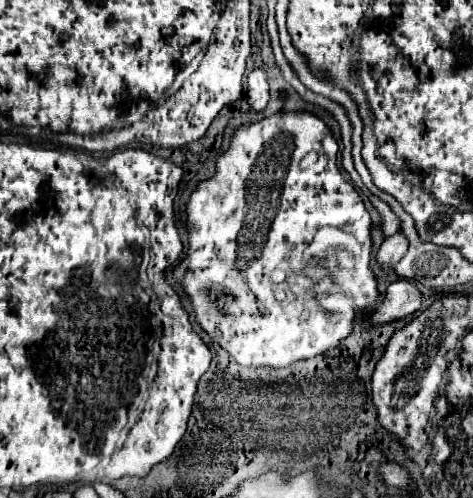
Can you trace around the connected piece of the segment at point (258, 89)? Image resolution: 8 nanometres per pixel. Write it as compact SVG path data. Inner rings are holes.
M262 68L252 70L248 76L248 104L252 112L262 112L268 104L268 76Z

